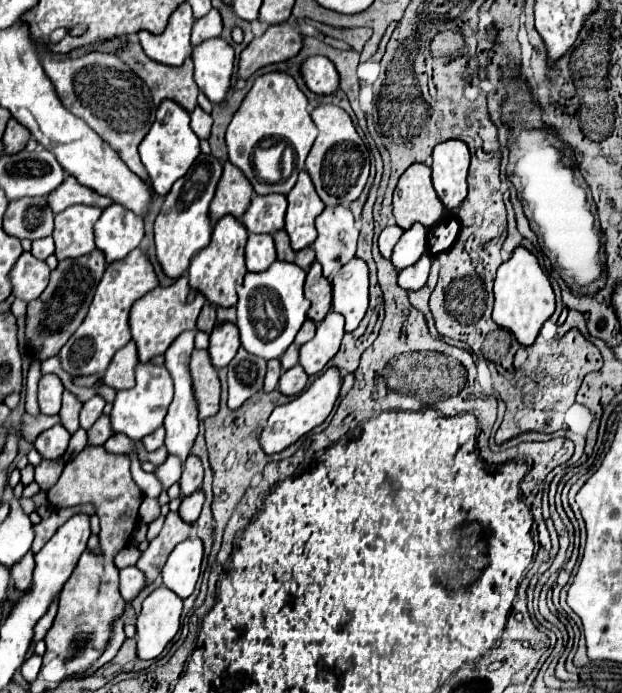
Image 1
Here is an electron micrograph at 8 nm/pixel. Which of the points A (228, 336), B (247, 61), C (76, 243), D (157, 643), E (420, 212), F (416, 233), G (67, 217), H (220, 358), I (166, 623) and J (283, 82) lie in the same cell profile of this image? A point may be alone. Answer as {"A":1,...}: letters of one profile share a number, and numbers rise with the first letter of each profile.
{"A":1,"B":2,"C":3,"D":4,"E":5,"F":6,"G":3,"H":1,"I":4,"J":7}

